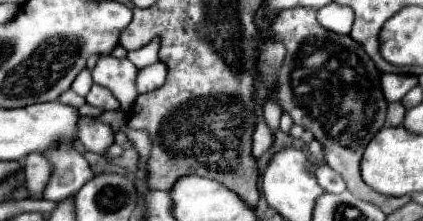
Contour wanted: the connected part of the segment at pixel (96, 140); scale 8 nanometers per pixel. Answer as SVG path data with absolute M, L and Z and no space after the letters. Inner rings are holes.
M81 116L81 132L77 132L77 138L85 144L87 150L97 154L105 154L105 150L115 142L111 128L95 122L91 116Z

